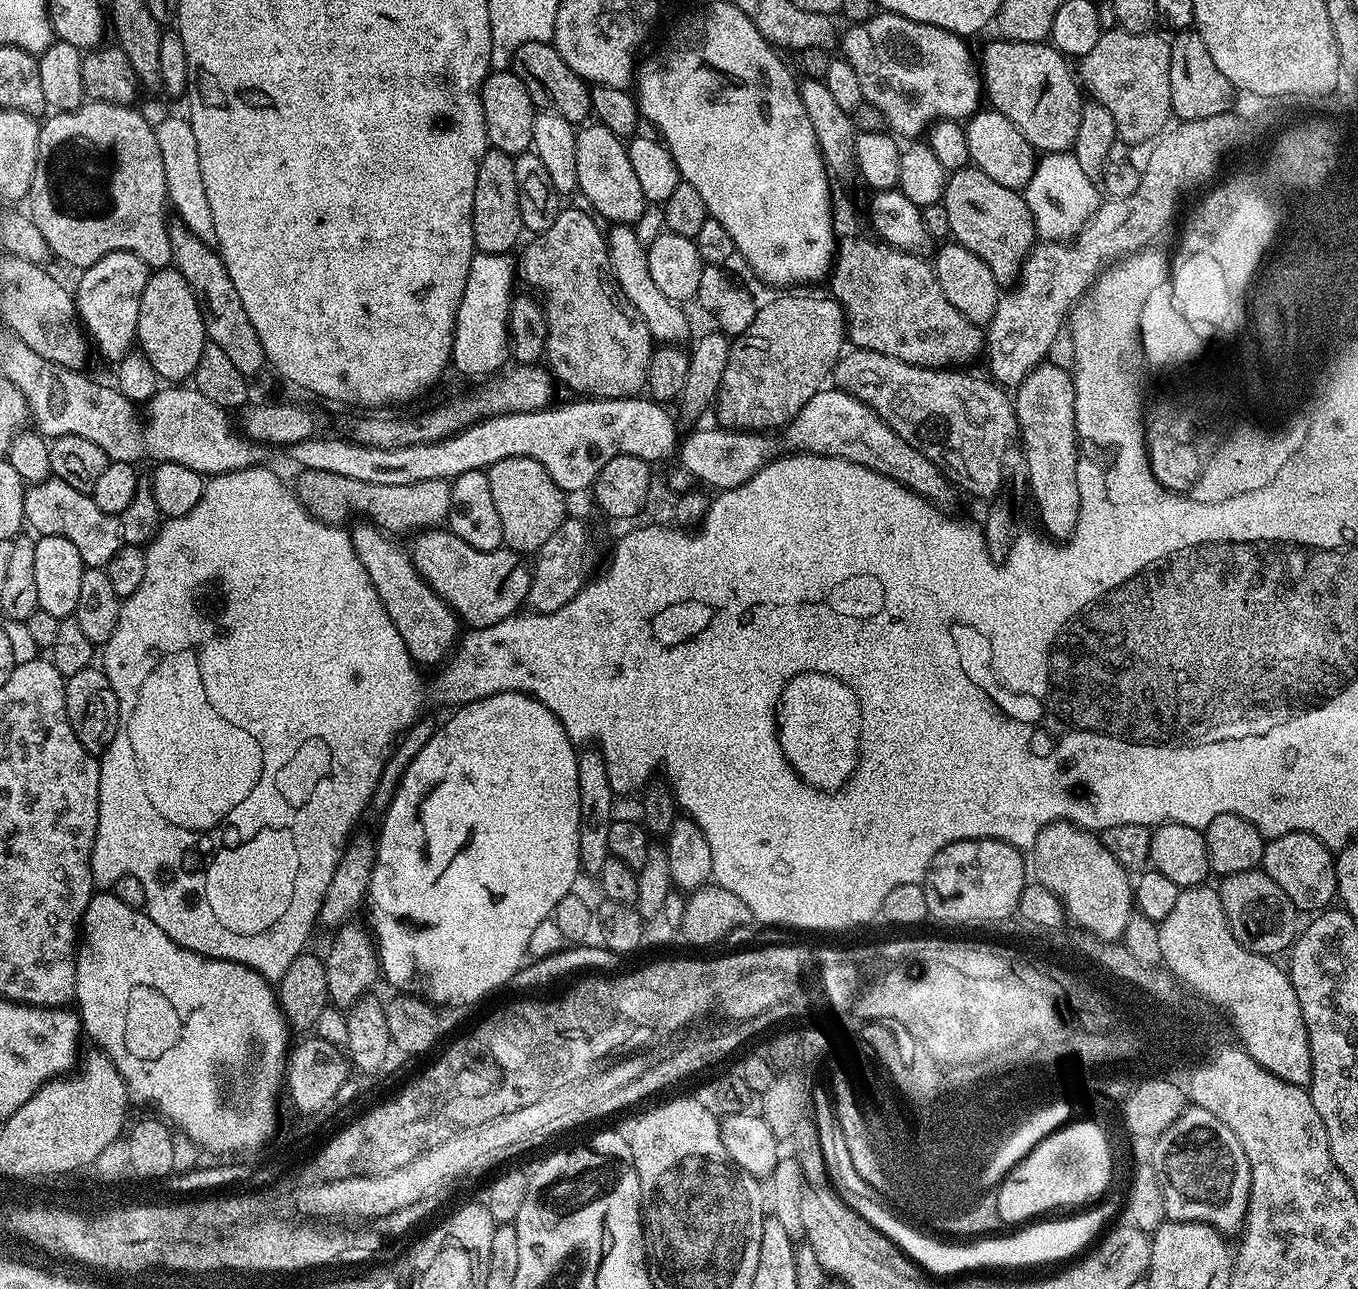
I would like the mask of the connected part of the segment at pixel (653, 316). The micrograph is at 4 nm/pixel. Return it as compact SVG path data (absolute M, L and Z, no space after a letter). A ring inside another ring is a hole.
M612 224L609 229L606 232L608 257L616 285L620 287L622 294L646 322L653 341L659 342L661 345L683 345L685 343L683 340L688 336L688 316L680 309L683 307L677 301L666 298L666 294L662 294L662 290L658 290L654 278L650 278L648 249L645 241L640 241L635 227L626 224Z

